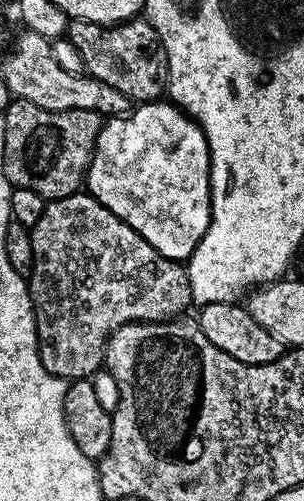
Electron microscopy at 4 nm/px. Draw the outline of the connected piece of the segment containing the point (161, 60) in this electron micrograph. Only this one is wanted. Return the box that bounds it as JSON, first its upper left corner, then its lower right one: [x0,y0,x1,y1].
[68,18,168,102]

